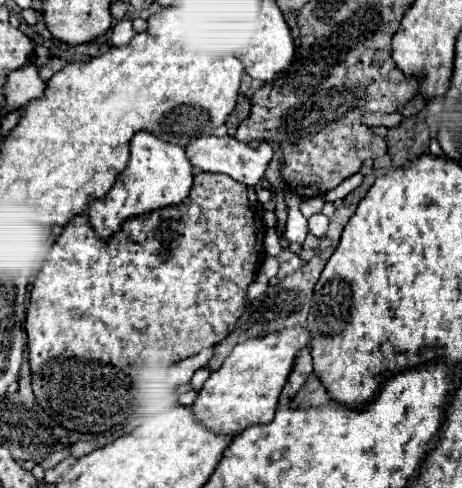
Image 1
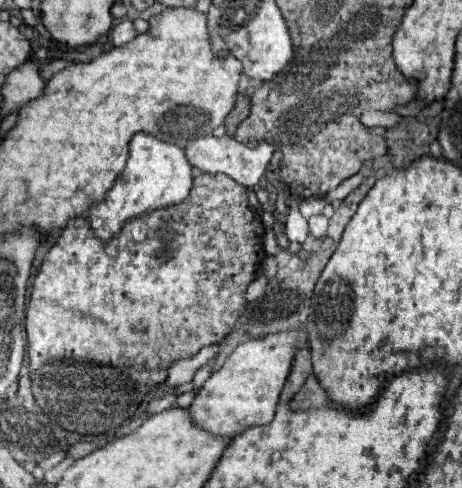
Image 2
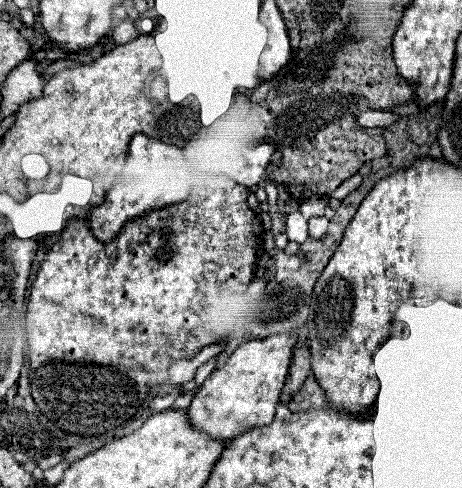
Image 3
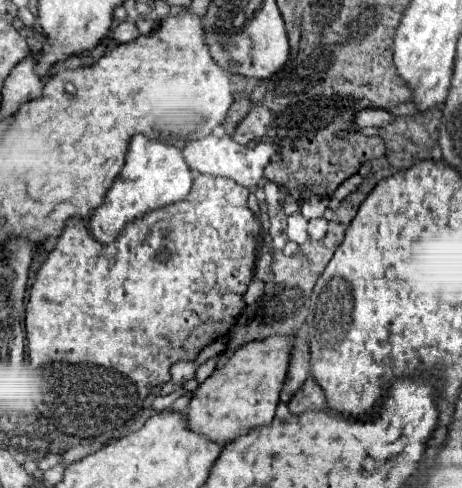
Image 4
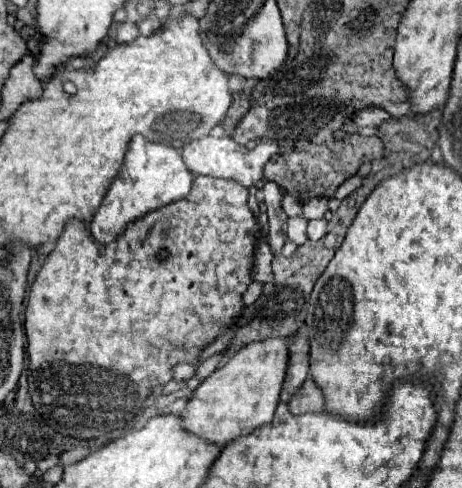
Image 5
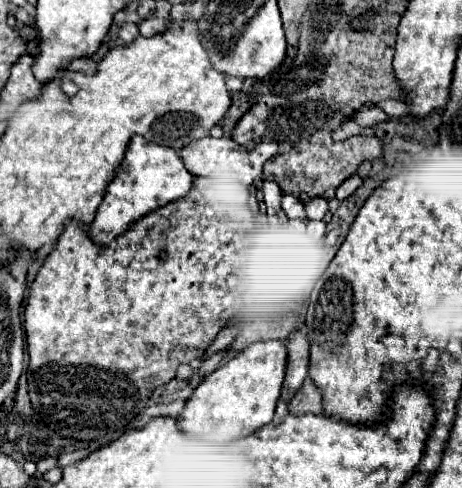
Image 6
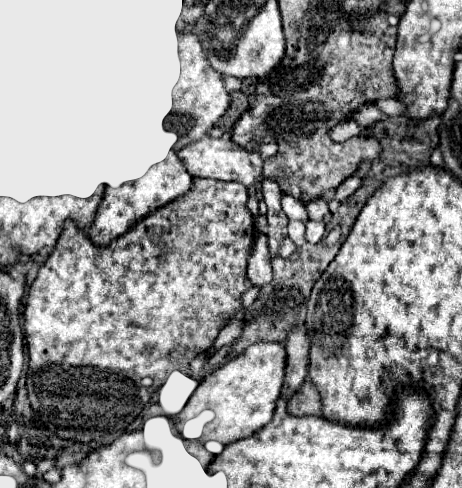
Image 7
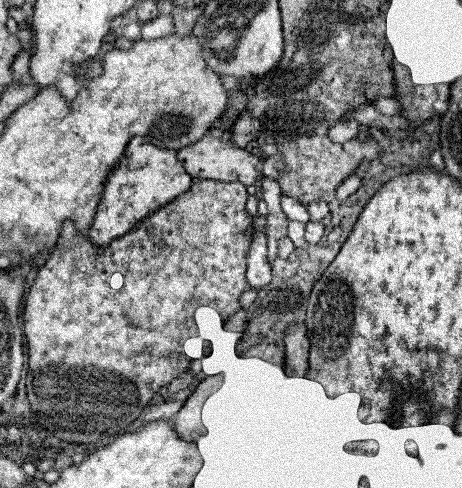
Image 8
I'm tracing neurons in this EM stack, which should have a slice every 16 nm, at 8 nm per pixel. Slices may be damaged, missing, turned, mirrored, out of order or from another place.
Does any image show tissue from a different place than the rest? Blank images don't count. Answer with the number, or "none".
none

